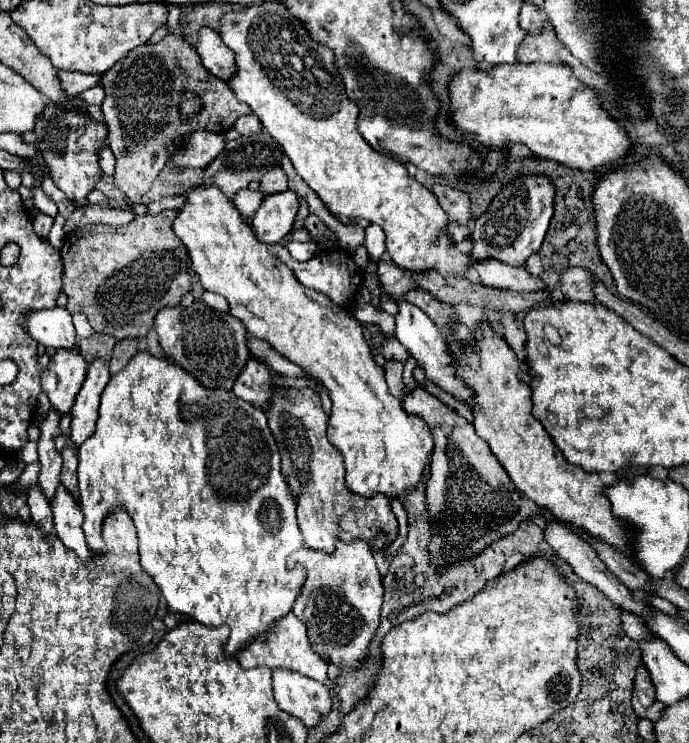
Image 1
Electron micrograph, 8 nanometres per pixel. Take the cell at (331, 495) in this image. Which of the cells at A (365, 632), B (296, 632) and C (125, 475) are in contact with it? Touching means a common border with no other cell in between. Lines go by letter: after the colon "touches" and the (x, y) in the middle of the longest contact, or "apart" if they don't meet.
A: touches (334, 544)
B: apart
C: touches (285, 476)

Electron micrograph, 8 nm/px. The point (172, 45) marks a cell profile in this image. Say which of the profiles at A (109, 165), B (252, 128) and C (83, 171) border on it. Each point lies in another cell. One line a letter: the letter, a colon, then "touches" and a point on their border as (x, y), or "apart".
A: touches (115, 158)
B: touches (242, 116)
C: touches (107, 130)

